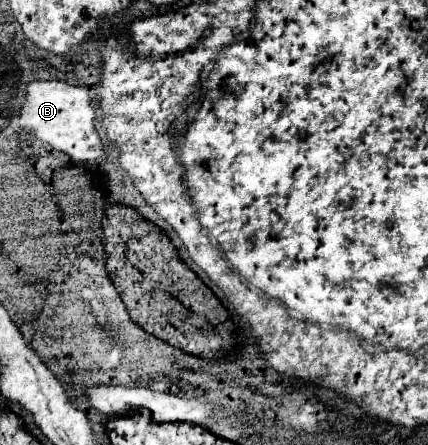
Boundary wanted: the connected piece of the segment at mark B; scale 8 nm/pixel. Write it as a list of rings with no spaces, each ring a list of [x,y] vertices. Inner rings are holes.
[[[34,80],[26,86],[26,98],[18,116],[20,126],[40,142],[62,150],[72,160],[98,160],[106,148],[100,144],[98,130],[94,128],[94,104],[90,90],[72,86],[60,80]]]

